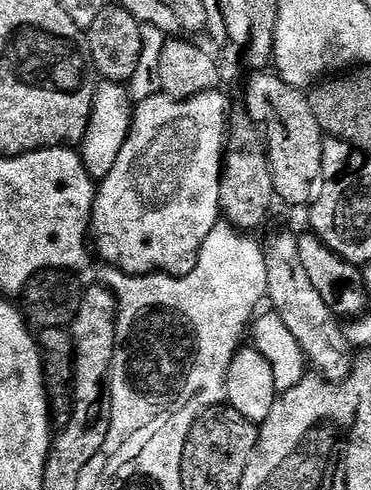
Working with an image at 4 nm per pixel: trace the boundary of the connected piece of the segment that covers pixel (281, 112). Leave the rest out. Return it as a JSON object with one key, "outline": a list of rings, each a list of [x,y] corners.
{"outline":[[[270,69],[250,75],[247,82],[246,117],[259,127],[272,166],[275,198],[291,206],[310,208],[321,196],[323,187],[323,139],[317,116],[313,116],[311,99],[302,89],[291,87]]]}

